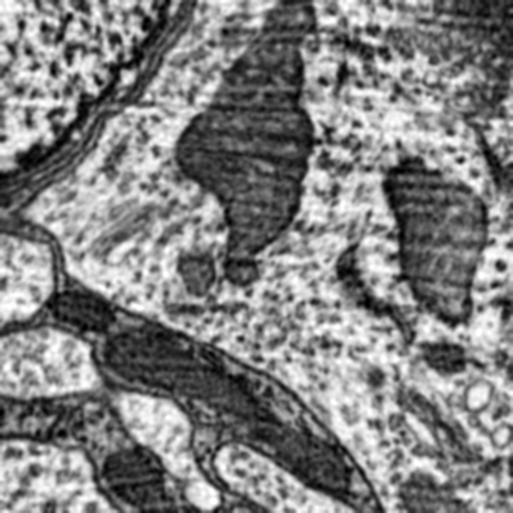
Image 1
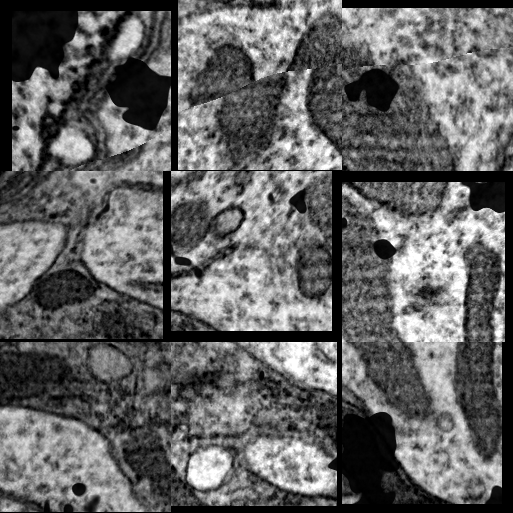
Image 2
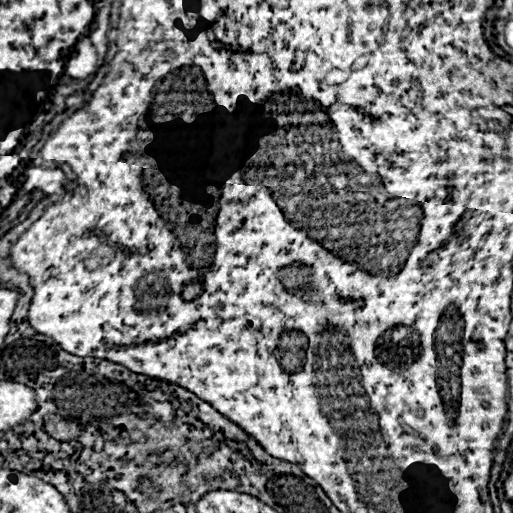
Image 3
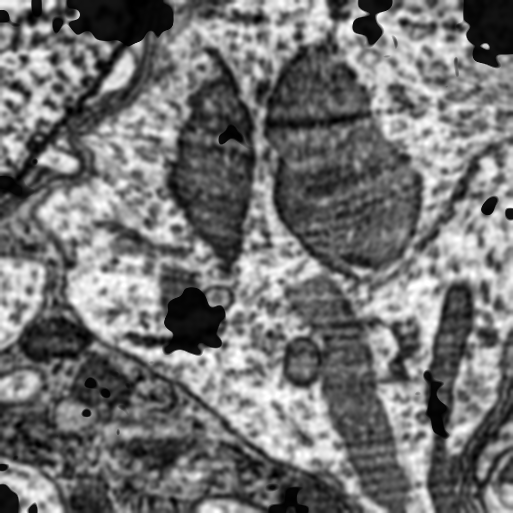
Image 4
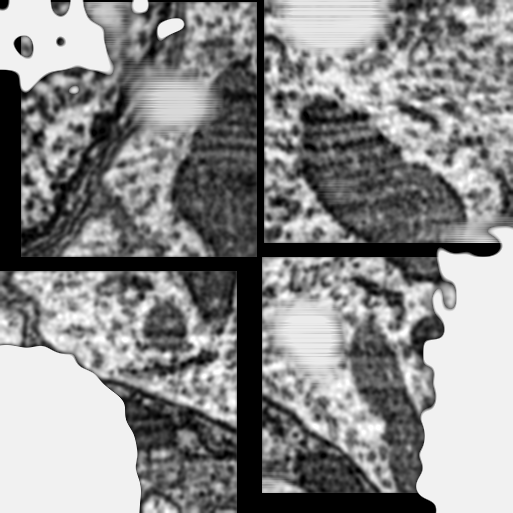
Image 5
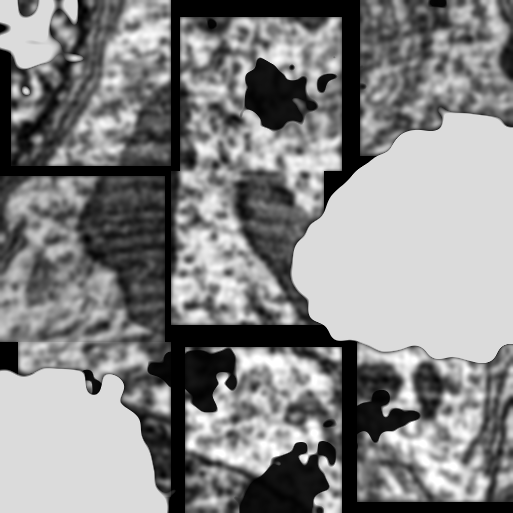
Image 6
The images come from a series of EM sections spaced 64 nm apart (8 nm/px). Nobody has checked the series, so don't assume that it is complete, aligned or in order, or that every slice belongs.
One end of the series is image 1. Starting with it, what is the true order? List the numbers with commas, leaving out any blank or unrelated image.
1, 6, 5, 3, 4, 2

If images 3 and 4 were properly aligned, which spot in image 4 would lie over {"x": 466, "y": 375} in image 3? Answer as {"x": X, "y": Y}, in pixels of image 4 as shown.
{"x": 463, "y": 367}

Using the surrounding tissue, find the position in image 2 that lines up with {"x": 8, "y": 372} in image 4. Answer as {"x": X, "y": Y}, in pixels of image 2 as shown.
{"x": 25, "y": 323}

